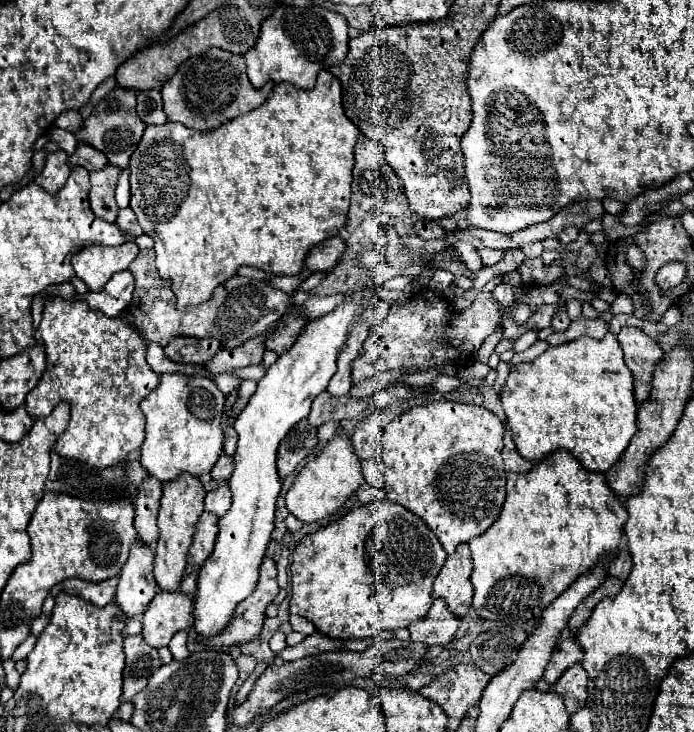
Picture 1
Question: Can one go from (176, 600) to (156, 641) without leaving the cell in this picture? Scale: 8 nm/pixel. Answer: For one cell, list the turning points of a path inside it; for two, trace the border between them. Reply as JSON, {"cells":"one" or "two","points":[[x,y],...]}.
{"cells":"one","points":[[152,627]]}

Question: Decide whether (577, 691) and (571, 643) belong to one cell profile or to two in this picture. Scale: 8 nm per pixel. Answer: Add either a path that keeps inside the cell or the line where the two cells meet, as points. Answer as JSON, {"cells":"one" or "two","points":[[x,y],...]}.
{"cells":"two","points":[[552,686],[561,678],[561,675],[563,675],[563,673],[569,667],[571,667],[572,664],[582,662]]}

